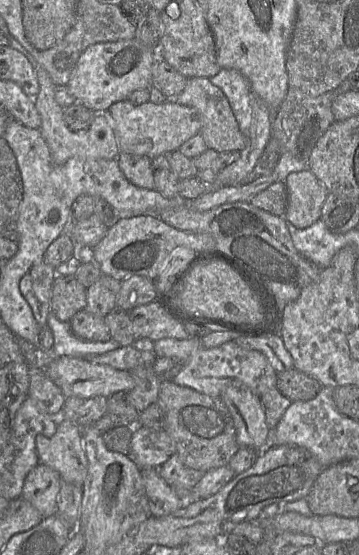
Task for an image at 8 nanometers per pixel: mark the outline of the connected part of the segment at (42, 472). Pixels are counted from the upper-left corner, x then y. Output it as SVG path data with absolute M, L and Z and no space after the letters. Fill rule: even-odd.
M40 462L26 476L22 497L31 503L43 518L48 518L58 514L57 499L60 488L59 474Z

